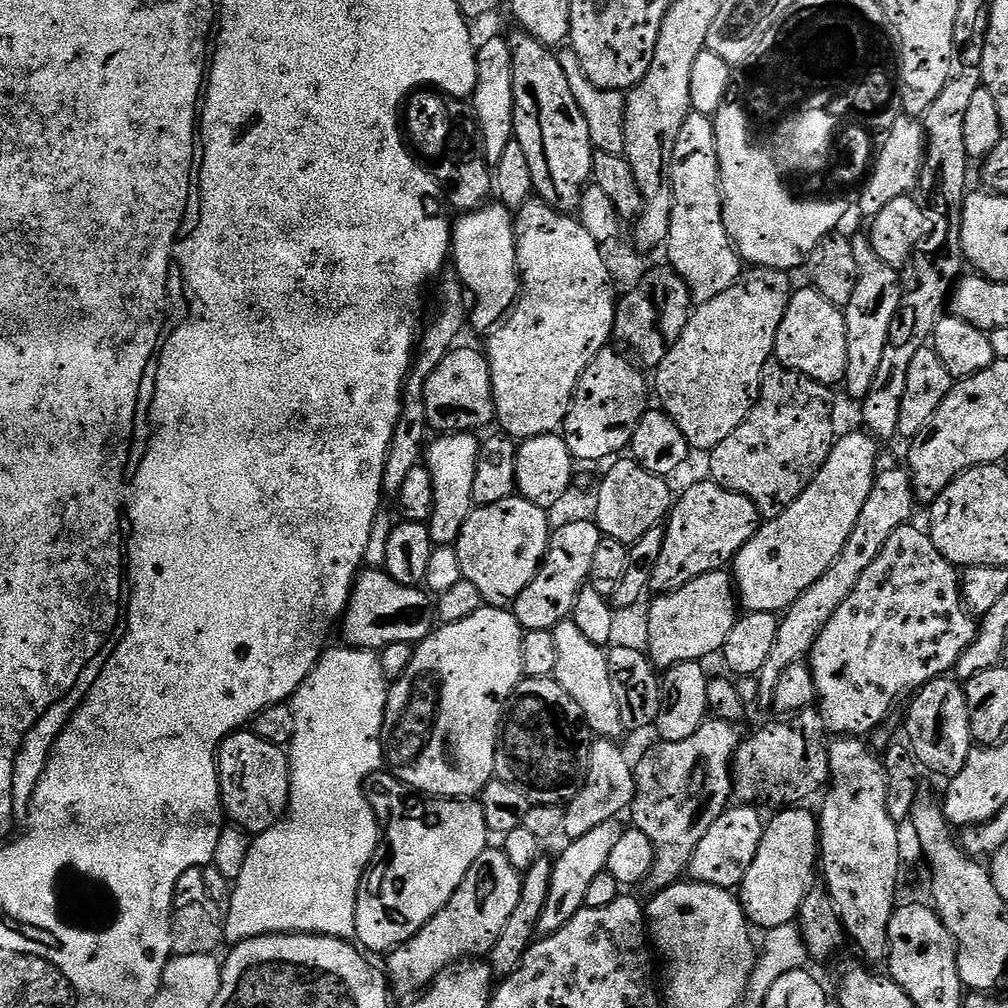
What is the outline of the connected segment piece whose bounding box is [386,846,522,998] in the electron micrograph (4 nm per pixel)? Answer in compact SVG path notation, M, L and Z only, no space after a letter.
M495 846L485 848L474 866L470 866L450 902L446 902L446 906L438 910L438 914L434 914L434 918L414 934L414 938L387 953L386 980L391 991L395 995L397 992L407 998L415 997L453 966L469 958L487 957L494 942L498 942L498 934L502 934L506 926L506 918L510 918L514 906L518 906L521 879L522 874L510 866L510 858L506 858L503 850Z

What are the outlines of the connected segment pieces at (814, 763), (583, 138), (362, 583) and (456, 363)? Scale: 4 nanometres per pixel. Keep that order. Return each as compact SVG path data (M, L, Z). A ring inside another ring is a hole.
M811 706L795 713L791 718L780 718L777 724L768 724L765 728L758 729L756 736L750 737L749 740L747 737L737 748L736 755L730 765L735 799L748 806L768 803L780 804L776 806L800 806L808 802L804 800L810 799L811 796L818 795L817 797L819 797L825 791L830 780L829 745L820 741L818 733L808 732L808 728L817 727L819 729L821 724L819 711Z
M516 30L507 41L514 74L514 139L526 153L535 195L557 212L575 213L580 194L592 179L590 126L586 126L586 118L574 94L570 94L559 55L523 30Z
M364 570L352 585L352 597L348 599L343 624L344 636L348 639L345 641L354 648L383 650L398 642L415 646L434 630L434 600L423 587L399 584L387 571Z
M457 346L438 362L438 370L426 378L424 391L426 418L429 429L440 434L449 432L479 433L488 423L493 423L496 407L492 401L492 371L488 357L476 348Z

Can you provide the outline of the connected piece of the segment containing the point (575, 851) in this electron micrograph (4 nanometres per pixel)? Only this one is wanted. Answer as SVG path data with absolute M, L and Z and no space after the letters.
M619 819L602 822L602 826L594 826L590 834L582 834L582 838L568 840L565 843L564 853L558 858L555 857L552 867L550 894L546 894L546 906L542 906L539 926L541 933L558 931L570 922L570 918L574 918L574 914L578 914L580 908L584 907L586 890L590 887L590 882L594 882L598 874L605 872L614 846L618 846L618 840L626 831L625 825L620 823Z

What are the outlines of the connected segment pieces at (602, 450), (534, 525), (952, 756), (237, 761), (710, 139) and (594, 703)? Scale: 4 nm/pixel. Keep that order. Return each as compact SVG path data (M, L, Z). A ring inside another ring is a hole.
M609 346L603 348L599 354L594 358L594 362L590 362L586 366L586 370L582 374L582 378L578 382L578 386L574 390L574 394L572 395L572 405L570 406L570 410L568 411L568 417L564 419L564 427L562 429L562 435L564 437L564 441L566 442L566 446L570 450L570 454L572 455L573 461L580 462L580 460L604 460L607 456L615 457L617 454L615 452L620 452L629 447L632 443L632 439L634 438L634 430L638 430L638 422L642 422L642 418L644 417L644 413L649 411L650 404L648 404L648 392L650 396L650 384L644 381L644 376L642 373L641 365L637 363L635 359L627 360L626 357L623 356L622 353L619 352L615 346Z
M518 494L502 502L473 507L454 547L458 562L462 562L464 579L478 586L478 594L482 594L485 605L511 605L534 578L548 549L548 516L545 509L534 506Z
M937 678L919 689L911 700L906 740L912 755L923 767L925 764L930 771L943 778L958 775L962 766L966 766L966 758L974 747L967 691L955 679Z
M252 730L232 733L223 740L216 754L220 775L220 803L225 817L249 834L270 830L288 808L290 766L288 753L279 744L271 744Z
M689 112L686 122L682 122L682 130L678 130L678 138L674 142L674 154L672 155L672 165L670 166L670 182L672 183L672 213L670 214L670 230L668 231L668 242L666 251L668 251L667 263L677 275L684 280L686 286L692 293L693 301L697 305L710 302L718 294L722 294L727 288L736 283L742 275L742 261L740 255L736 253L736 248L732 245L731 238L726 234L726 226L722 218L722 200L720 199L720 177L722 169L720 169L720 160L722 164L722 153L716 149L716 139L714 138L714 126L712 125L713 117L706 114L698 114L697 112Z
M571 618L558 622L558 626L551 631L554 638L554 647L558 650L558 666L554 678L578 702L578 710L582 710L584 720L592 733L600 738L620 738L625 735L626 729L622 722L622 714L618 714L618 706L614 702L614 686L610 686L610 666L608 665L607 651L601 645L590 642L582 635L582 630Z

